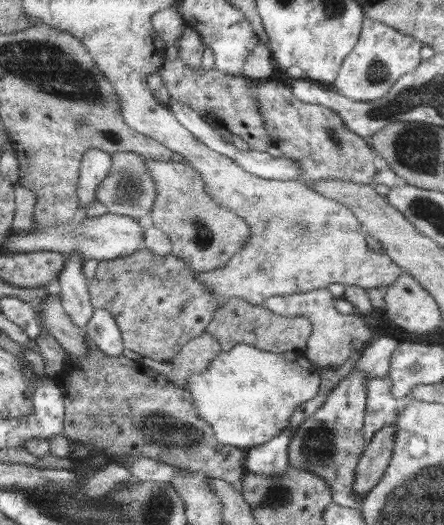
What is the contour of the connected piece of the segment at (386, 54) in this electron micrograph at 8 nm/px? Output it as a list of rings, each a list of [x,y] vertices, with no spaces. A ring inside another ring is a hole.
[[[365,16],[358,42],[342,61],[334,86],[342,96],[356,102],[370,102],[382,98],[401,76],[420,64],[422,47],[423,44],[418,42],[418,39]]]

